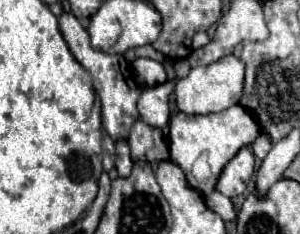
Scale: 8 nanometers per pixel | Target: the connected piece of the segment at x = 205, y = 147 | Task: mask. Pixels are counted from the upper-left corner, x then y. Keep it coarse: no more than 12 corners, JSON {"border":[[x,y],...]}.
{"border":[[243,106],[169,122],[171,160],[209,196],[259,136]]}

